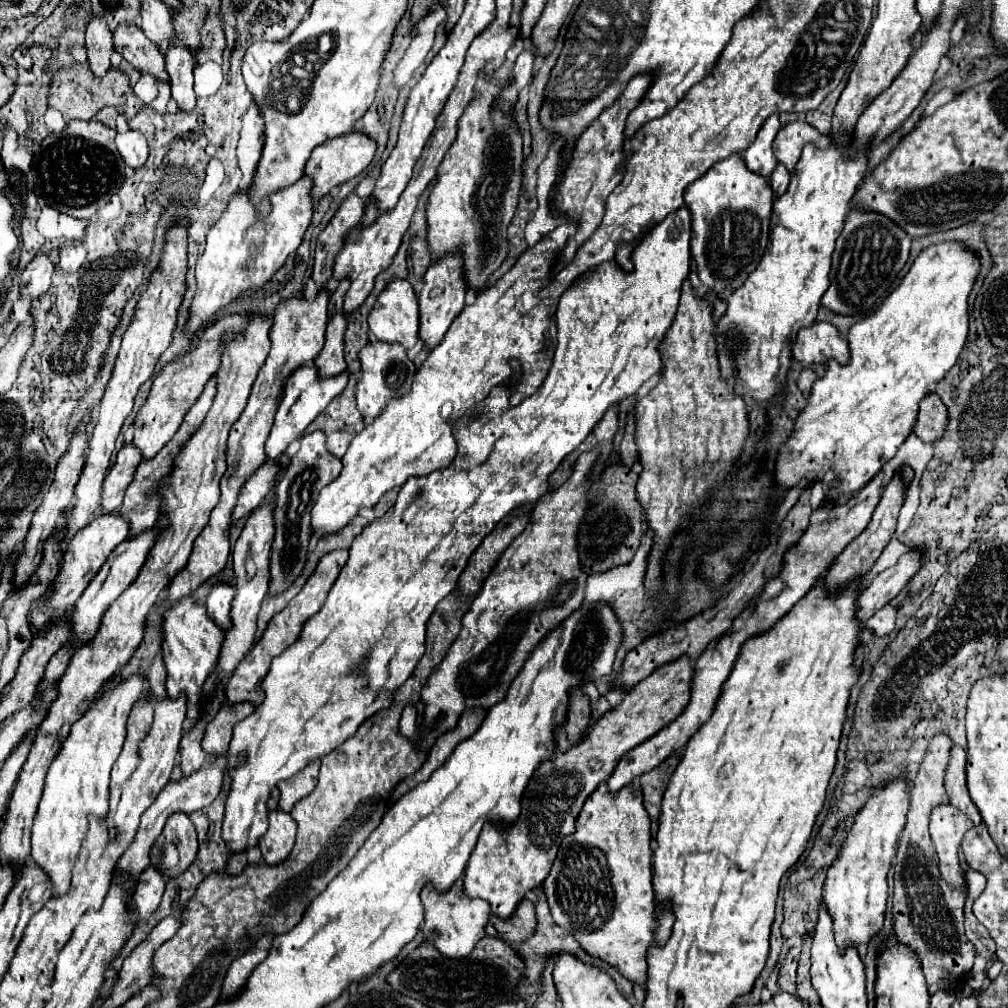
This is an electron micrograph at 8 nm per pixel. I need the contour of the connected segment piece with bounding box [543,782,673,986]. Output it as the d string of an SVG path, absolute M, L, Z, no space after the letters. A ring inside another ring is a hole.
M603 782L589 796L575 824L575 834L565 836L553 868L543 882L553 920L561 928L569 928L589 956L609 962L625 978L645 986L647 946L653 942L665 944L673 926L673 914L667 908L657 908L653 902L651 820L643 806L643 794L635 786L623 786L619 792L611 792L607 782Z

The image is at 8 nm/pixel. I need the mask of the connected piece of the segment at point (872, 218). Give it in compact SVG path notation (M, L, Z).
M853 208L847 216L845 228L837 238L837 246L833 252L833 266L829 272L829 288L821 298L821 304L837 314L849 316L867 316L871 314L881 300L889 294L899 270L905 266L909 256L911 238L901 232L893 222L885 220L885 216L877 216L871 212L861 212Z

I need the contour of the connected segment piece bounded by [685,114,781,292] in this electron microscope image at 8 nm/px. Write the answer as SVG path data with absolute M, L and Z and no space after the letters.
M779 114L769 116L769 120L765 120L765 124L761 126L761 132L757 132L753 144L745 150L745 162L741 154L733 154L713 164L713 168L709 168L705 176L689 184L685 190L685 206L689 208L689 214L693 214L691 252L697 260L699 280L713 292L739 288L757 268L767 248L771 210L775 202L775 194L769 188L767 178L773 166L777 166L771 144L779 128Z

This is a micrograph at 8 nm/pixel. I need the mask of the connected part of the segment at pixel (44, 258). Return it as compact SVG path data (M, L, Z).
M49 254L35 256L21 274L21 284L19 284L21 298L25 296L33 300L41 298L41 294L47 292L47 288L51 286L51 272L53 272L53 262Z

